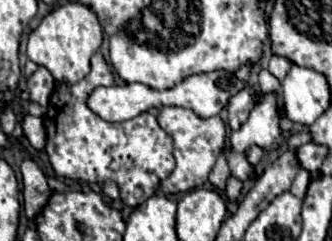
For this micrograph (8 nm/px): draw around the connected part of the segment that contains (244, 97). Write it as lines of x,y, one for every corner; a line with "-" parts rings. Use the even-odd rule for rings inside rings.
245,87
239,95
235,95
235,99
231,99
231,103
227,105
227,111
229,111
229,127
233,129
233,131
237,131
243,123
245,123
245,119
247,119
247,115
251,113
251,109
255,107
255,101
253,101
253,97
251,97
251,89
249,87

